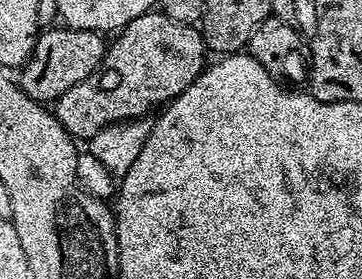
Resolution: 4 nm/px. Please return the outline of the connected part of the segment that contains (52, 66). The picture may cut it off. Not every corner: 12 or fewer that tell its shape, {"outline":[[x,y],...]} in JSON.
{"outline":[[46,28],[21,67],[28,97],[53,103],[103,65],[97,30]]}

